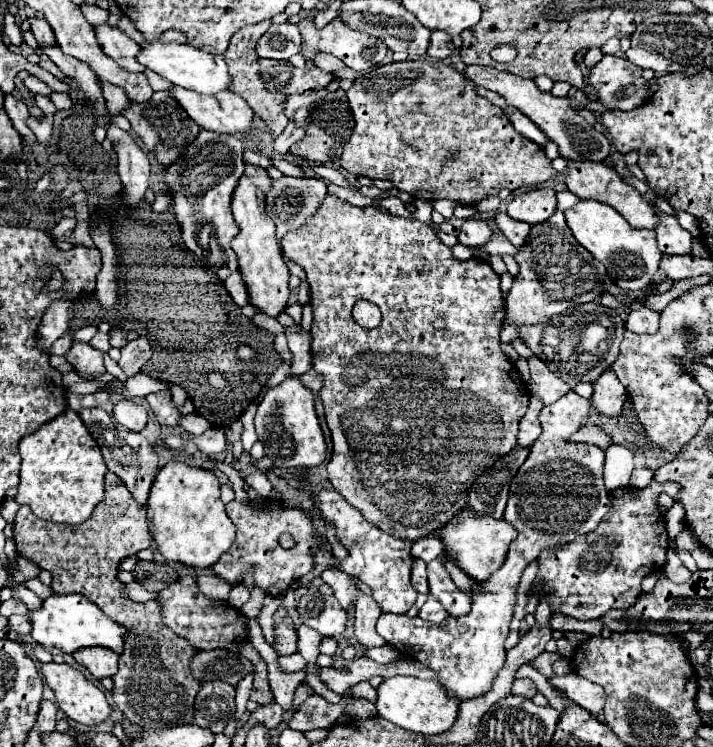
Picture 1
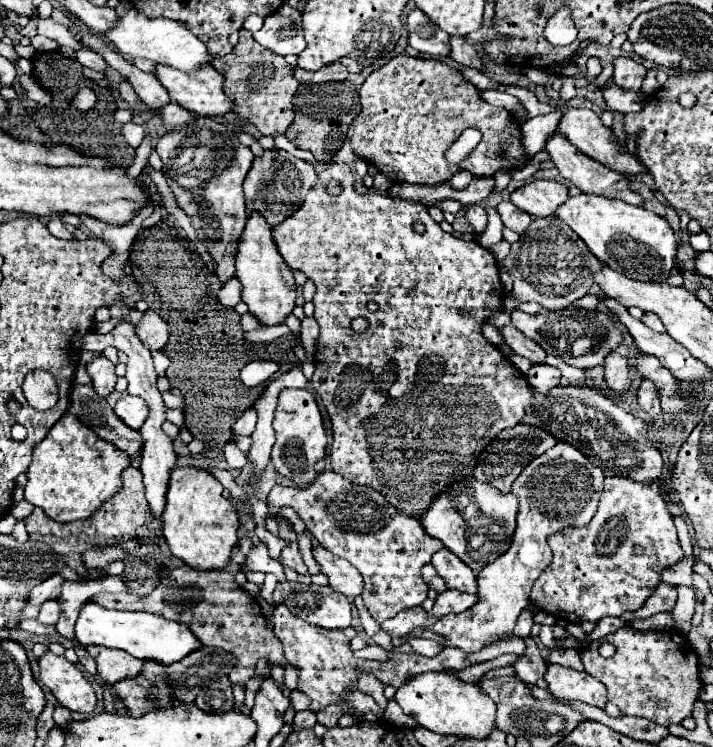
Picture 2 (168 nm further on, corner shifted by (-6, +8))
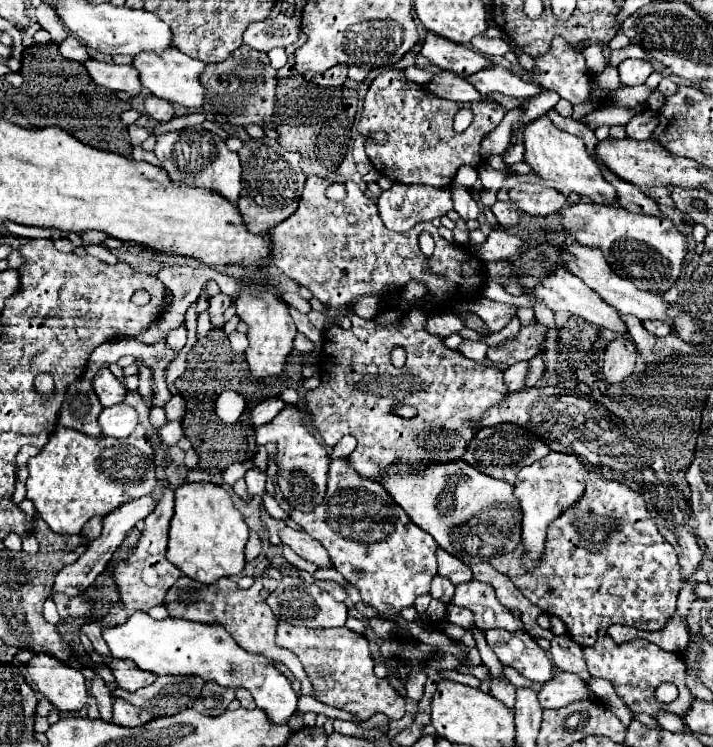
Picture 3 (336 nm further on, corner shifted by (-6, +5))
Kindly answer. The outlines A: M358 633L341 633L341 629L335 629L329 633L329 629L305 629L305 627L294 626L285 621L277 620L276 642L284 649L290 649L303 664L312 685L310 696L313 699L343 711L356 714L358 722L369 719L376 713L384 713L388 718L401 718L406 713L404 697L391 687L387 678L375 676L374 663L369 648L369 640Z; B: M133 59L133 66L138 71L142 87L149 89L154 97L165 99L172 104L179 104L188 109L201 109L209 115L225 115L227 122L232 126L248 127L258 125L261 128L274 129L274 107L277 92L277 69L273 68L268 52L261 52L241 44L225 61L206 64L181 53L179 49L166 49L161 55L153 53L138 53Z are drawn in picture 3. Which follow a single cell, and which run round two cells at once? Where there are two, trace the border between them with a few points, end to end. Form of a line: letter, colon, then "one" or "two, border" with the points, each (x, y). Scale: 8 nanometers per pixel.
A: one
B: two, border (208, 64), (200, 74), (201, 84), (205, 89), (203, 107)

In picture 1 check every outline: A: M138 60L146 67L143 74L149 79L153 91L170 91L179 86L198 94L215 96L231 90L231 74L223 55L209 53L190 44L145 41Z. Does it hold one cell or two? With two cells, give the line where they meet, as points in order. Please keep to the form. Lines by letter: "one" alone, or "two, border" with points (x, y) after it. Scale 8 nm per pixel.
A: two, border (146, 69), (152, 69), (174, 85)

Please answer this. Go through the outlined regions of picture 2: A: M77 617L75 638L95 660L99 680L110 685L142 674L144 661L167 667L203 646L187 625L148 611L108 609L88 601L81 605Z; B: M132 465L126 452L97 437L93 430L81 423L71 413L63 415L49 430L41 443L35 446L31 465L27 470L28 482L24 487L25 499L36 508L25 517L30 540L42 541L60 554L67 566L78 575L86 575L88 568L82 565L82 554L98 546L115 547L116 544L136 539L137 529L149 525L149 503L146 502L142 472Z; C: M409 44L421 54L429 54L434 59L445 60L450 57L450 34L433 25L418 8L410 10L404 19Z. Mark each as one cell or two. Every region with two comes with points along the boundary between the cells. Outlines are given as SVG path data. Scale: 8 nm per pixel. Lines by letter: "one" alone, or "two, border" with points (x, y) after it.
A: two, border (85, 647), (88, 644), (99, 644), (109, 648), (118, 648), (143, 661)
B: two, border (130, 466), (121, 474), (120, 489), (90, 517), (62, 524), (36, 508)
C: one

